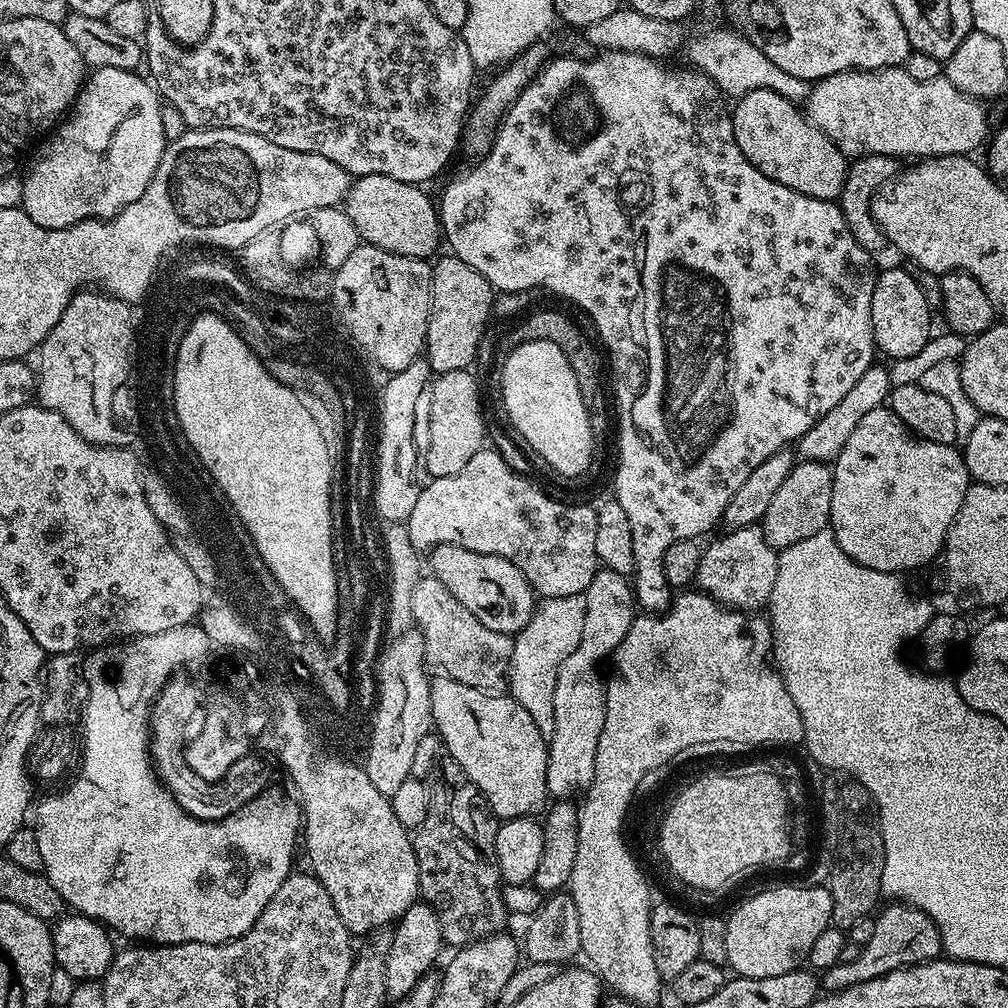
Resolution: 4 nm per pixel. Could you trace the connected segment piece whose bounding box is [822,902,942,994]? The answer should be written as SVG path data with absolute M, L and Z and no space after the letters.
M907 902L889 904L892 904L889 908L879 909L875 917L874 934L870 942L863 944L854 962L840 962L832 968L823 969L822 988L825 993L841 992L850 986L858 986L858 982L870 982L870 978L890 974L890 970L927 964L929 960L935 960L941 955L940 931L925 912Z

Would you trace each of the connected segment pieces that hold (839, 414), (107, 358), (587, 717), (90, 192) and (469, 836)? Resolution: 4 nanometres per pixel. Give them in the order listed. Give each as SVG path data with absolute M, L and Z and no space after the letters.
M880 362L873 363L866 374L862 374L862 378L858 378L854 387L839 400L838 406L834 406L834 410L826 410L826 414L822 414L822 418L818 418L818 422L814 422L810 430L800 436L794 445L795 455L801 461L813 460L819 464L831 465L838 454L842 454L842 446L846 446L850 434L854 434L854 426L858 426L858 422L862 422L862 417L870 414L870 410L881 407L889 399L893 387L889 369L885 365L883 368Z
M103 290L77 292L66 306L66 310L62 310L58 326L54 326L50 334L46 334L38 349L40 368L38 364L36 396L39 407L62 414L62 418L66 418L66 422L70 422L70 426L74 426L74 430L78 430L78 434L82 434L82 438L86 438L86 442L91 444L124 446L130 439L129 433L121 431L120 427L112 426L112 416L109 415L112 390L120 383L121 376L124 376L127 359L128 312L124 311L125 304L124 300L119 300L117 296L109 296Z
M601 567L583 594L586 598L586 623L582 625L582 642L578 642L578 650L562 662L554 682L554 734L550 737L546 766L546 786L552 798L572 798L575 792L583 793L592 784L598 738L602 738L602 722L606 718L606 676L600 673L600 667L615 653L622 638L626 638L632 621L638 615L629 577L623 572L615 572L613 568Z
M95 69L85 79L70 115L35 149L36 157L29 162L28 173L22 176L22 207L26 215L38 222L38 226L69 228L83 220L111 220L146 190L158 170L166 141L162 128L161 97L140 74L136 70Z
M437 766L432 769L428 784L430 806L426 810L426 822L417 826L412 836L414 858L418 862L420 896L423 903L429 904L438 914L445 945L479 944L481 940L503 933L504 923L510 919L510 913L504 904L500 869L484 854L480 842L482 836L476 826L476 816L472 813L472 800L468 796L460 796L459 790L444 777L442 768Z

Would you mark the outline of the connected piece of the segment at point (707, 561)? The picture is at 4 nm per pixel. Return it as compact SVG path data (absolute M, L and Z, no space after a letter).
M763 527L734 528L723 533L712 545L707 545L702 554L702 562L698 562L698 574L694 584L699 591L707 596L713 596L716 603L725 608L735 608L741 612L760 610L767 605L770 590L774 590L774 578L778 578L777 549L772 548L764 541Z

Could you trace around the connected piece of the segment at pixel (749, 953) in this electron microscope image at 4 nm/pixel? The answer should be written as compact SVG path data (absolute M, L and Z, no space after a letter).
M788 884L785 888L768 888L742 901L727 917L727 967L733 968L736 976L774 978L799 969L807 961L818 934L832 924L832 893L824 886L803 887Z

